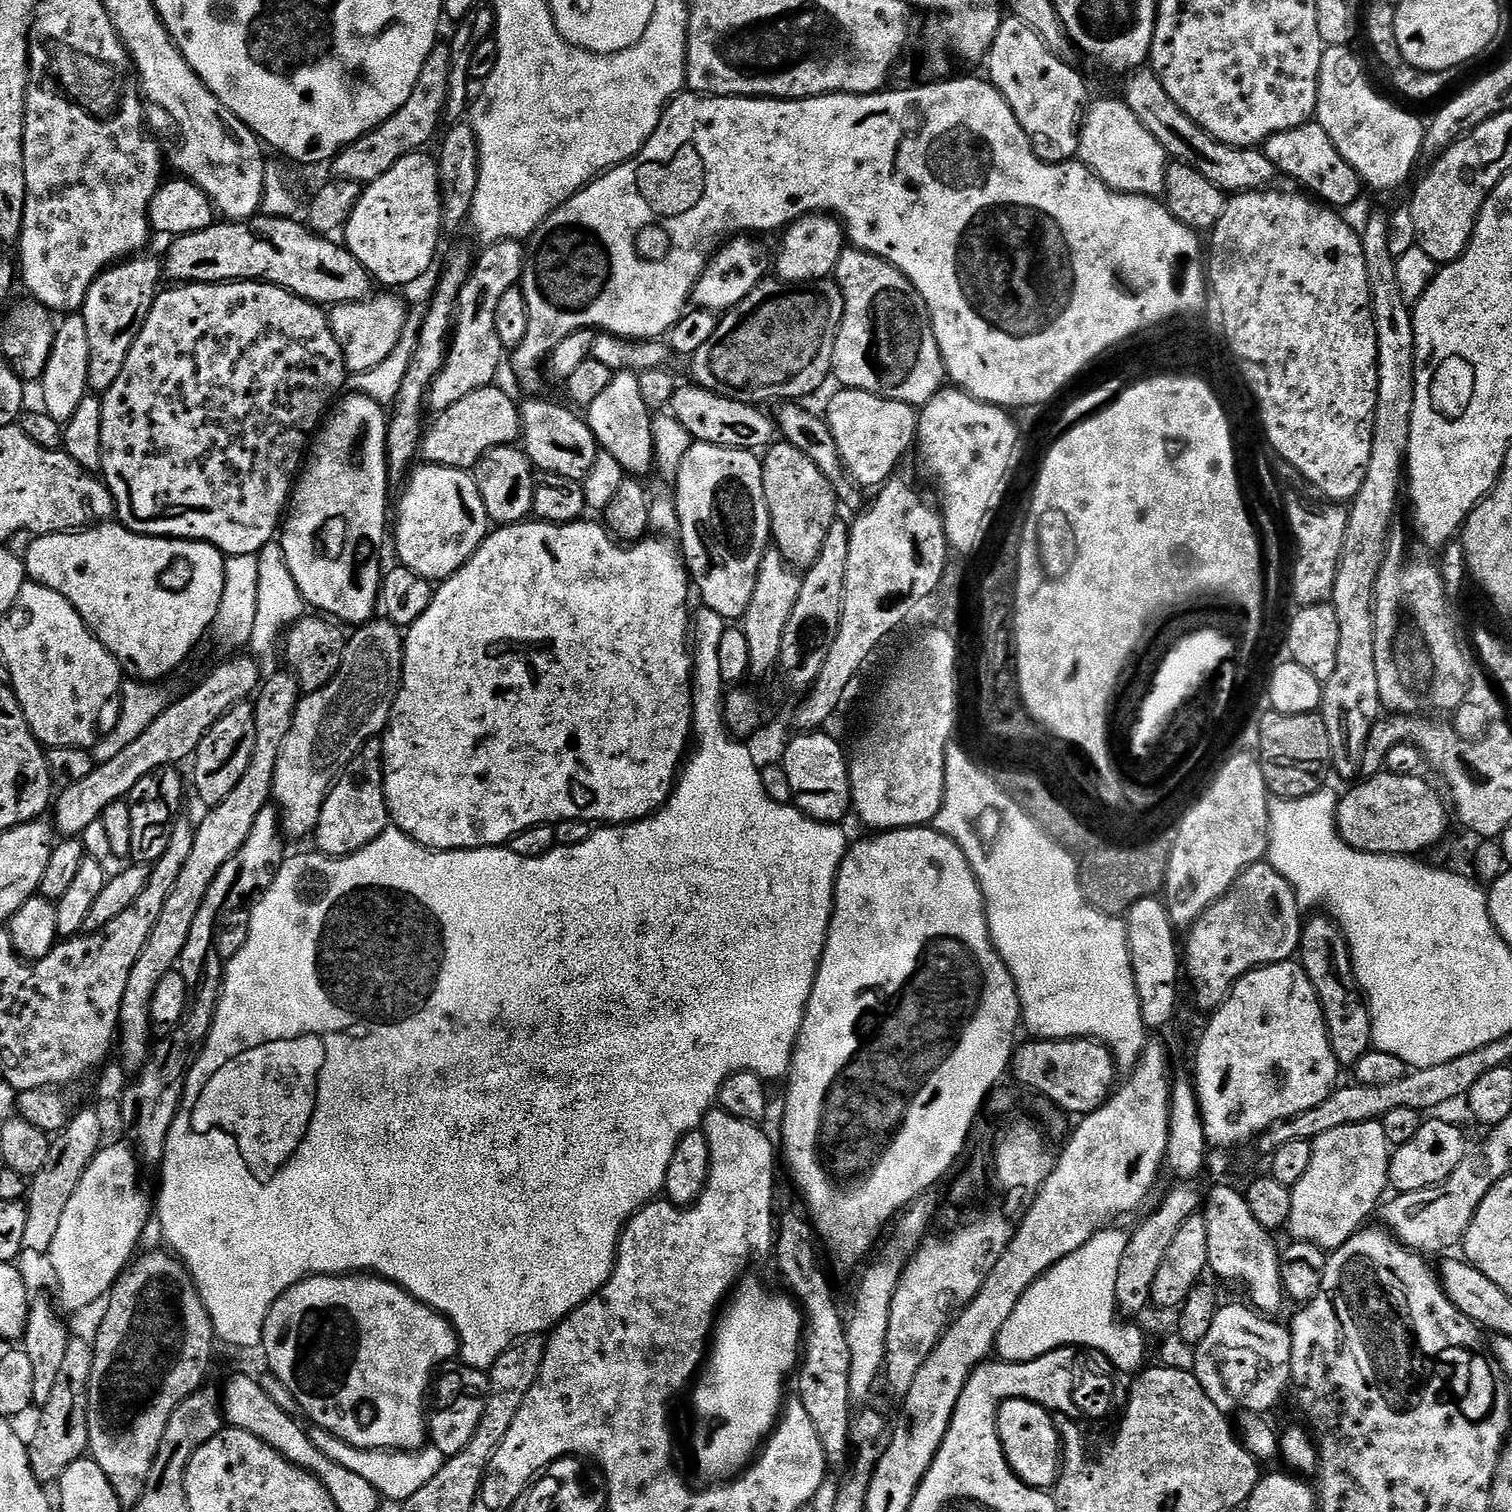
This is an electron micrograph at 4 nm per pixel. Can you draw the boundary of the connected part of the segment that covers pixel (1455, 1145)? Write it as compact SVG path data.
M1425 1119L1420 1125L1418 1134L1410 1138L1410 1142L1399 1145L1393 1151L1388 1183L1397 1193L1426 1190L1446 1182L1454 1170L1458 1170L1458 1162L1469 1152L1470 1143L1464 1132L1456 1124L1448 1120Z

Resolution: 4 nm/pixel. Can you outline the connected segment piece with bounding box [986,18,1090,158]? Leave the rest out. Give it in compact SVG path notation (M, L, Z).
M1004 18L1000 29L988 51L987 79L1006 98L1014 118L1027 136L1037 141L1049 140L1056 144L1061 157L1072 158L1080 151L1080 127L1090 107L1088 84L1075 71L1073 65L1062 62L1046 50L1046 42L1026 26L1026 22L1015 18Z

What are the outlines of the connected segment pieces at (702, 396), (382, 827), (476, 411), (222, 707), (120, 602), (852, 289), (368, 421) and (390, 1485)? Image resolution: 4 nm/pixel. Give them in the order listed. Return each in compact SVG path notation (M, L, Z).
M699 386L691 387L677 387L670 412L689 432L693 441L756 452L767 449L777 439L775 419L769 413L767 416L763 407L745 404L743 400L732 400L729 396L719 396L716 392L707 392Z
M379 739L369 740L364 749L353 758L351 764L339 773L336 785L328 792L326 802L322 806L322 814L314 833L315 847L325 856L349 856L362 850L374 838L378 838L390 827L388 803L384 793L384 745Z
M496 387L479 388L474 390L474 394L466 394L466 398L462 398L462 402L454 402L454 406L450 406L450 410L439 413L435 417L436 421L433 424L431 421L427 425L420 441L419 455L422 457L423 463L472 470L484 459L485 452L515 445L521 439L520 410L517 401L512 401L502 389Z
M244 654L233 655L236 656L233 660L214 669L193 692L186 693L177 704L176 701L169 703L166 711L138 738L134 738L134 742L130 742L122 754L110 758L110 762L105 764L96 764L91 774L82 778L82 782L74 782L74 786L63 789L54 800L55 831L64 832L60 834L68 838L79 837L86 826L90 826L90 822L100 819L110 802L131 797L134 786L138 786L146 774L156 768L183 765L187 756L188 759L195 757L196 748L211 728L230 709L245 703L261 687L262 677L255 659L248 654L240 655Z
M104 522L99 526L89 526L83 530L77 530L75 532L54 532L51 534L40 534L35 537L36 540L32 545L28 548L28 553L23 553L22 559L24 562L24 567L26 569L26 576L29 581L33 584L41 584L42 586L46 586L50 590L54 590L58 594L62 594L62 598L66 598L69 602L74 606L74 610L78 615L82 617L84 620L84 624L94 635L98 638L98 642L102 642L102 646L106 646L106 650L110 650L110 654L120 663L121 669L125 673L128 672L129 677L135 678L140 682L160 682L163 676L168 676L172 671L175 670L176 667L179 666L180 663L183 662L184 659L187 658L188 655L191 654L192 651L196 648L196 643L199 642L200 639L203 638L204 635L209 635L212 623L216 620L216 615L218 614L218 606L222 602L222 590L224 589L224 562L225 555L220 551L219 548L214 547L212 544L205 544L203 540L174 540L167 536L143 536L142 534L138 534L137 532L131 532L130 529L125 528L123 524L119 522Z
M851 246L845 247L838 258L834 280L840 285L840 293L844 296L842 326L834 342L834 380L844 388L857 388L894 402L913 406L929 404L940 389L945 387L946 373L928 307L916 287L895 266L887 264L880 256L871 256L869 252L861 252Z
M359 394L345 395L327 413L311 441L306 467L296 477L290 507L278 536L278 542L286 554L286 566L290 566L294 582L298 582L298 590L304 596L305 605L312 607L313 604L317 613L335 618L345 625L363 626L369 623L374 616L372 611L378 608L378 581L382 576L379 564L380 520L388 516L390 489L388 421L389 417L382 405Z
M313 1423L307 1425L306 1431L310 1442L314 1442L314 1446L318 1446L318 1450L322 1450L326 1458L330 1458L330 1462L358 1474L366 1482L370 1482L370 1486L374 1486L377 1497L384 1499L385 1496L386 1499L393 1500L396 1506L414 1498L414 1494L418 1494L418 1490L422 1490L426 1482L434 1482L446 1459L442 1450L431 1446L417 1448L414 1452L398 1452L394 1448L359 1448Z

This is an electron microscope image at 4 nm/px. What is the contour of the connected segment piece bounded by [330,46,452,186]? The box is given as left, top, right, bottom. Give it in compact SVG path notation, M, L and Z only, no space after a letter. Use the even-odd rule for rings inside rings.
M437 46L426 58L426 66L422 66L422 74L418 74L418 82L410 94L410 98L399 110L383 124L368 132L361 140L348 145L339 156L331 161L335 175L342 180L352 180L355 184L367 186L372 181L382 178L386 170L396 165L397 160L409 156L412 152L421 151L432 140L436 127L440 124L440 116L445 115L448 107L448 79L452 69L452 53L447 47Z

